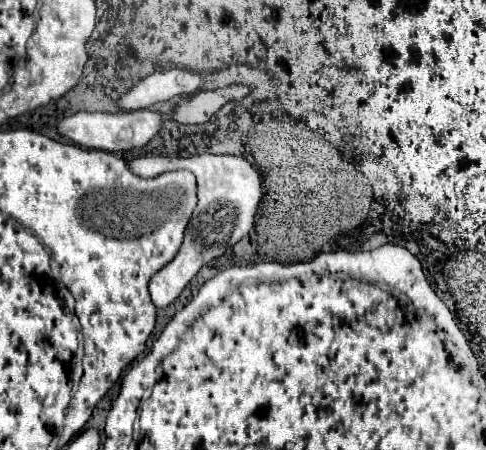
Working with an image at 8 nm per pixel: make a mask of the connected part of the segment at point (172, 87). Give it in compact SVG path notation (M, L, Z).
M171 68L163 72L153 72L137 82L129 92L125 92L115 104L119 110L143 110L155 102L189 96L201 90L203 78L185 68Z

